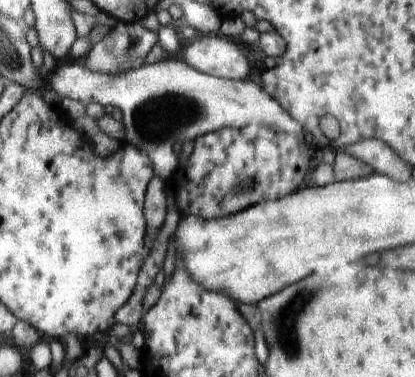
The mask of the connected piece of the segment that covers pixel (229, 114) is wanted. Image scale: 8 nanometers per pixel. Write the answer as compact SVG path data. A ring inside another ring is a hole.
M165 56L164 60L157 63L146 63L142 65L140 68L129 70L128 72L122 74L111 75L108 73L99 73L88 70L81 60L74 62L73 64L66 64L55 68L52 72L49 73L46 78L46 84L49 86L49 89L53 91L57 96L57 102L63 98L70 98L70 100L80 100L82 104L87 105L90 102L97 102L98 104L104 105L107 108L117 106L120 108L120 112L123 114L123 125L125 130L125 142L133 144L136 148L143 150L148 156L150 160L152 160L153 169L155 175L162 176L162 178L166 178L166 176L170 176L170 174L174 174L172 170L174 168L179 168L179 163L177 161L176 156L174 155L174 143L176 141L184 140L184 138L188 138L188 140L194 141L194 138L198 138L198 136L204 136L204 134L210 134L220 130L221 128L232 126L232 128L242 129L244 126L242 124L246 124L246 127L252 126L255 128L256 126L260 126L262 128L262 124L264 124L264 128L262 130L266 130L272 136L286 136L286 132L292 132L294 136L294 144L302 144L301 140L304 139L302 126L300 124L296 124L296 122L290 122L287 124L290 118L286 117L287 112L278 104L276 101L277 98L268 96L266 91L262 86L256 85L253 81L247 81L244 79L243 81L233 81L232 79L225 79L220 77L215 77L199 70L196 70L194 67L191 67L185 60L172 60L170 56Z

